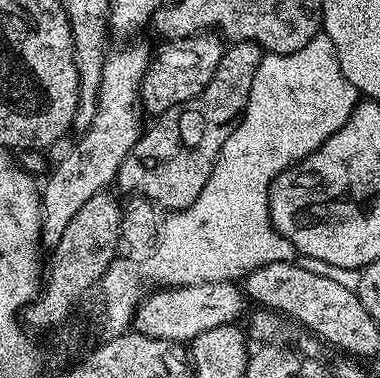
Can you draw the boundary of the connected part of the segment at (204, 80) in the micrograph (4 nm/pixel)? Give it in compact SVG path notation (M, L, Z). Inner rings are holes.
M207 30L198 33L197 36L185 36L179 40L168 40L161 45L163 48L153 53L150 67L147 68L142 79L142 106L147 113L161 114L167 112L172 106L177 104L187 104L189 100L195 100L212 82L212 74L216 74L216 66L220 66L220 58L224 51L224 40L221 35Z

